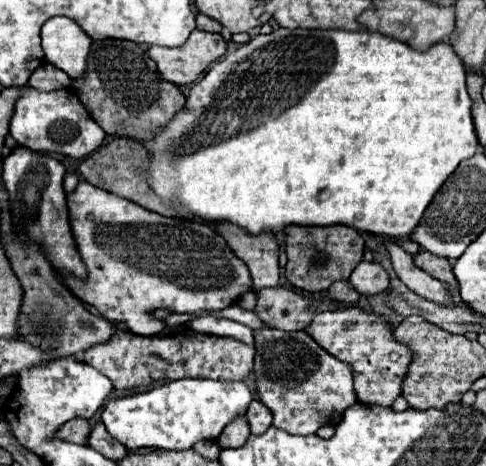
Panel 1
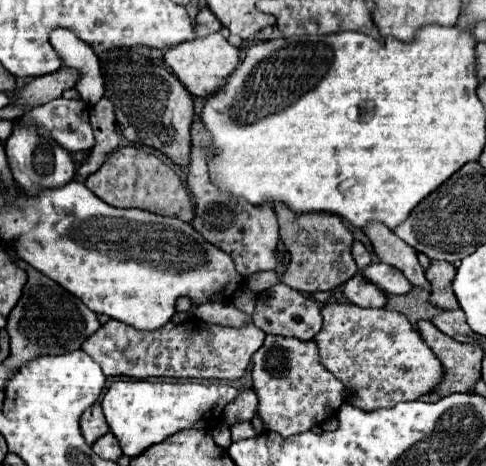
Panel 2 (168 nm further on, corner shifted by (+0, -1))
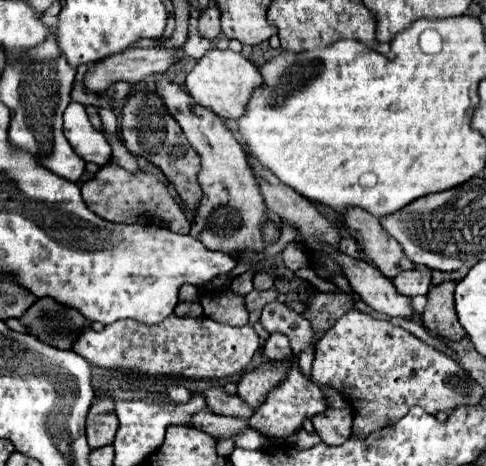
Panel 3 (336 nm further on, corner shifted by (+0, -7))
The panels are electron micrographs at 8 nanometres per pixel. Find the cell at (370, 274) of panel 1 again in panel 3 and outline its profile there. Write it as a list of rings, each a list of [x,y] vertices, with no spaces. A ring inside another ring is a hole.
[[[405,270],[393,278],[393,284],[405,296],[425,296],[431,288],[431,270]]]

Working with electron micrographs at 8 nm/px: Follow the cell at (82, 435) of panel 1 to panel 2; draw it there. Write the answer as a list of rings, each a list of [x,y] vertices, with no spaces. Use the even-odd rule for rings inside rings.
[[[99,404],[85,410],[85,414],[81,416],[79,426],[81,426],[81,434],[83,434],[87,444],[93,444],[97,438],[101,438],[105,432],[109,432],[109,426],[105,422],[105,416],[103,416]]]

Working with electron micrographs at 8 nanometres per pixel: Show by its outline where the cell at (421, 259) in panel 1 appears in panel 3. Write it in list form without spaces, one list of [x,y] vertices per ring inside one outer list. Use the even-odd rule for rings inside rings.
[[[443,282],[439,286],[433,286],[427,294],[427,306],[421,314],[421,320],[423,326],[435,332],[437,336],[459,342],[467,336],[467,332],[457,320],[453,290],[455,290],[453,282]]]

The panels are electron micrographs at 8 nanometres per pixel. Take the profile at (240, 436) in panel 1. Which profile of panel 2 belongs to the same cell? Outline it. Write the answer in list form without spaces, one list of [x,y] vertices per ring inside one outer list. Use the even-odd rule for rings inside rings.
[[[241,390],[235,402],[225,406],[223,418],[225,424],[233,426],[237,422],[251,422],[251,418],[257,414],[257,396],[253,390]]]

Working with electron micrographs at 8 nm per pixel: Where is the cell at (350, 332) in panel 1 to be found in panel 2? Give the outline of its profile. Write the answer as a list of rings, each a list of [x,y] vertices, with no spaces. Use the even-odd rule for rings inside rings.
[[[343,302],[323,306],[321,316],[323,328],[313,340],[319,346],[323,366],[329,368],[333,376],[345,384],[345,402],[351,402],[353,406],[367,412],[377,408],[393,408],[397,402],[417,400],[419,396],[431,392],[433,386],[441,382],[443,378],[441,362],[437,360],[437,356],[433,358],[431,348],[421,340],[417,330],[409,324],[409,320],[403,314],[383,308],[359,308],[349,302]]]

